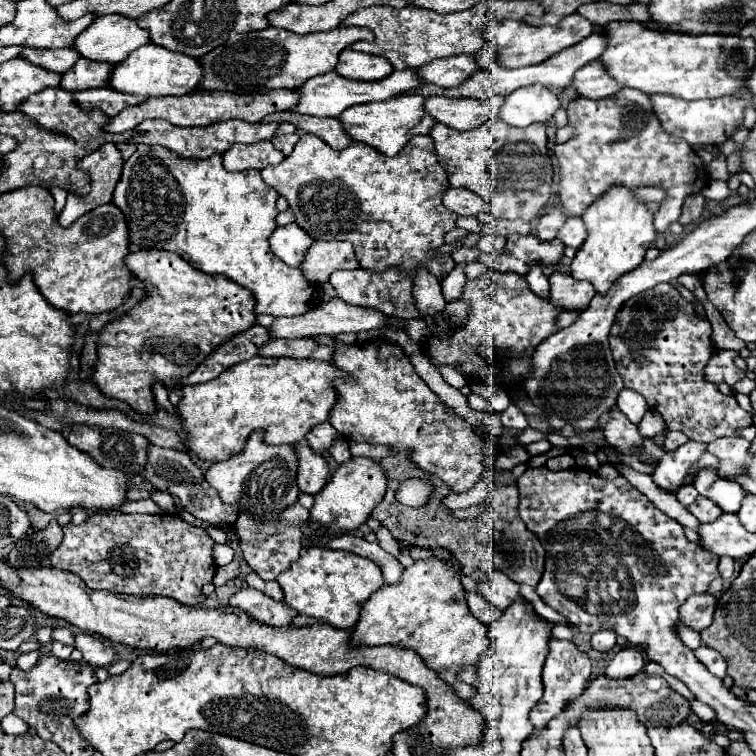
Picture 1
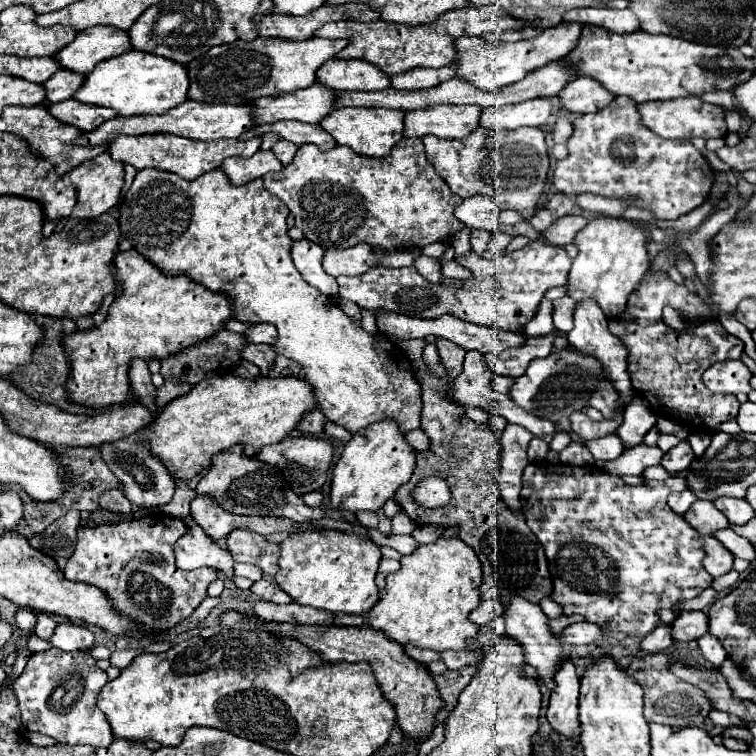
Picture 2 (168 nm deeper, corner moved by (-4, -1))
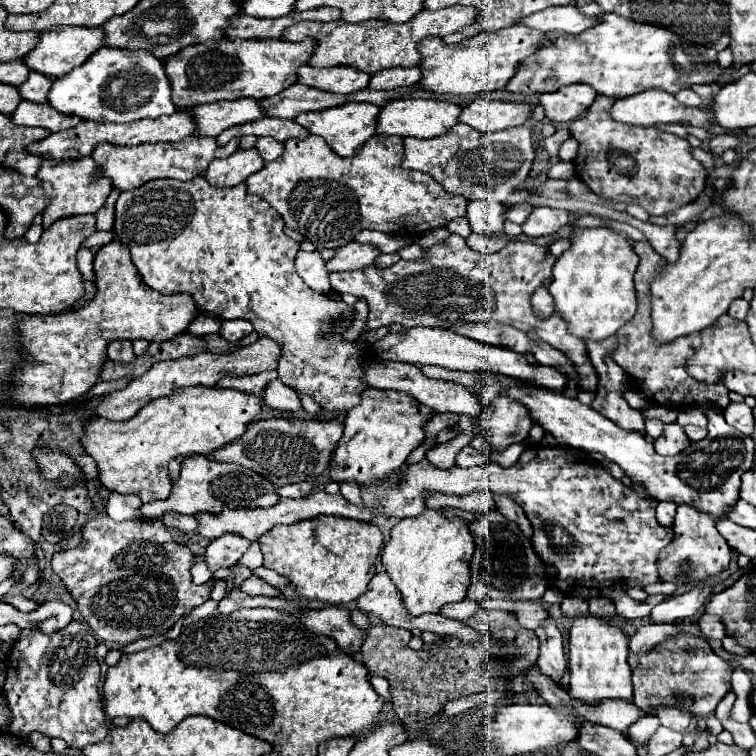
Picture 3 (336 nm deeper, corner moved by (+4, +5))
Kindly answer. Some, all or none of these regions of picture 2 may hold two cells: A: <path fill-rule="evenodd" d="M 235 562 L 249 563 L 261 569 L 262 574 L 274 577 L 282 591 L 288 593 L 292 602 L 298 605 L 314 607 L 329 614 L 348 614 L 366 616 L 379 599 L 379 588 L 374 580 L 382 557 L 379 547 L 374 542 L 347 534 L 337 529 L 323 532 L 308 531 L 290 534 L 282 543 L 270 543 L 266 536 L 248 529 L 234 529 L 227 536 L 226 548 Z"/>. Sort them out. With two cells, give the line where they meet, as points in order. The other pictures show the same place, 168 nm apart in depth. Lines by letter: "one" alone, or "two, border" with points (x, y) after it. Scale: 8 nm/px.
A: two, border (281, 543), (279, 568), (275, 576)

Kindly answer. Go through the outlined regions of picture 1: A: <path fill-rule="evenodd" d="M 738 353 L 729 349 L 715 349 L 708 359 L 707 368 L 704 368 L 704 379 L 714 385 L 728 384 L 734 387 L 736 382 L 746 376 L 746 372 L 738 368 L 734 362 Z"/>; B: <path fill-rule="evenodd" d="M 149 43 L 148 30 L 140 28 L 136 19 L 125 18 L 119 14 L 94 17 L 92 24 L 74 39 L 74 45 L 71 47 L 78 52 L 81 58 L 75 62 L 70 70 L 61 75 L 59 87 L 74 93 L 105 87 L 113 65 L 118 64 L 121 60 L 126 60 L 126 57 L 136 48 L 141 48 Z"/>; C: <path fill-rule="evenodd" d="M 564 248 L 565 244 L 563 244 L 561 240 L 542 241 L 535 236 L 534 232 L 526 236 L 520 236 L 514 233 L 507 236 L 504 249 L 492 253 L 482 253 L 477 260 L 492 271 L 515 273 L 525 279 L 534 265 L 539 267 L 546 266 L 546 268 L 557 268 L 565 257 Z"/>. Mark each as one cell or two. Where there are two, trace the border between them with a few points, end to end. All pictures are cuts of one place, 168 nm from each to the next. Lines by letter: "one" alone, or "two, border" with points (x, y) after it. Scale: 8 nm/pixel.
A: one
B: two, border (81, 57), (83, 56), (94, 61), (107, 61), (112, 65)
C: one

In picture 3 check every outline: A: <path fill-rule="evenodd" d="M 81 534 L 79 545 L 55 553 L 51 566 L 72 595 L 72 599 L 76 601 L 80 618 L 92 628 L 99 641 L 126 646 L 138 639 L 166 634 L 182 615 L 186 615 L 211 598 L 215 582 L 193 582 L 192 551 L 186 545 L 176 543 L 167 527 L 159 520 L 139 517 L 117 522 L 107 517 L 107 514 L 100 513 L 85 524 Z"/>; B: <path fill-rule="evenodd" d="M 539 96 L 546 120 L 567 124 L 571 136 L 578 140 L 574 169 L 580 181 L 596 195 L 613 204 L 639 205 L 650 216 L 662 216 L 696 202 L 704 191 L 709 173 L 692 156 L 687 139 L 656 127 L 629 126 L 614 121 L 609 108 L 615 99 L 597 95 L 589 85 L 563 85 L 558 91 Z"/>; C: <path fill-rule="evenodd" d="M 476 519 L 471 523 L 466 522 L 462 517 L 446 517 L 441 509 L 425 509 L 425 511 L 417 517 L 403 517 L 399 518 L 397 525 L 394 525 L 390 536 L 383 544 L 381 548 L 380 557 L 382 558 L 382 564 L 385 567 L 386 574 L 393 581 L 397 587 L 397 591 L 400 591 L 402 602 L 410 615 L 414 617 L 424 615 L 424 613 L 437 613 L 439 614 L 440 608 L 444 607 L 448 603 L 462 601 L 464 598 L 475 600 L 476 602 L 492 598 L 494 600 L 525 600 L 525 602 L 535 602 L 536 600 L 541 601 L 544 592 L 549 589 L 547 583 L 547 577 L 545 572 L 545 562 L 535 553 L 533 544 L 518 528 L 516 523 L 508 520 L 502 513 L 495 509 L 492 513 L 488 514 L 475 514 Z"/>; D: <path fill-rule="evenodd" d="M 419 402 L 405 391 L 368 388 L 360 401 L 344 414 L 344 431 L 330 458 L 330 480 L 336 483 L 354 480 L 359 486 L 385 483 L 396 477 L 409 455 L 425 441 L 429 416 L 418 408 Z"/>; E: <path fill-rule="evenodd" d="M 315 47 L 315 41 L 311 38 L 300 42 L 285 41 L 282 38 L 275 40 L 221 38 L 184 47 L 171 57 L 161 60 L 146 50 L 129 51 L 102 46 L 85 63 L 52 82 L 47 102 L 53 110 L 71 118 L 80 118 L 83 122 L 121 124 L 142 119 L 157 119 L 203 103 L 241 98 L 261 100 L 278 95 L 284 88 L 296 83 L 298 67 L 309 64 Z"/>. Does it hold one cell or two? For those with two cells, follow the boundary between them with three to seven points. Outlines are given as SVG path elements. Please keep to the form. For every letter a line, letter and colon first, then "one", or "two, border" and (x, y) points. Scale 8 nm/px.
A: one
B: two, border (597, 95), (583, 115), (567, 124)
C: two, border (469, 523), (474, 553), (469, 561), (466, 597)
D: one
E: two, border (163, 60), (163, 68), (171, 88), (171, 102), (177, 109)

